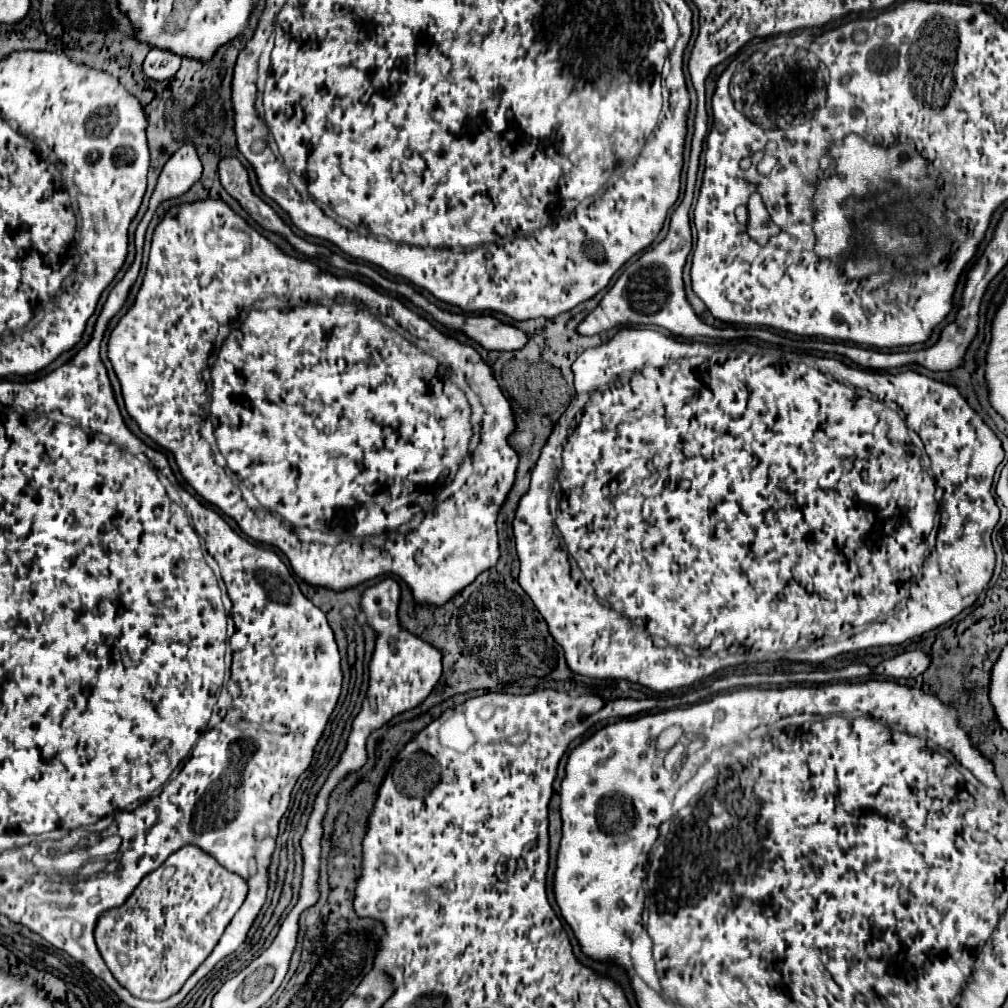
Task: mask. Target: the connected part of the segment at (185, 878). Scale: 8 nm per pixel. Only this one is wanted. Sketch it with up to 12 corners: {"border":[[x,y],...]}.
{"border":[[181,847],[95,939],[137,999],[205,961],[245,881]]}

